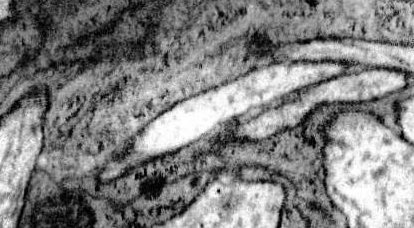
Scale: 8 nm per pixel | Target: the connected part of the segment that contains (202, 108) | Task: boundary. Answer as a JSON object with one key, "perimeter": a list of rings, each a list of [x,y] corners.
{"perimeter":[[[319,61],[319,63],[271,63],[269,67],[253,69],[243,77],[237,77],[233,81],[227,81],[215,89],[203,91],[199,95],[193,95],[189,99],[179,101],[165,113],[161,113],[157,119],[153,119],[135,139],[131,139],[125,145],[125,157],[123,159],[111,159],[103,171],[101,181],[111,181],[123,173],[127,173],[131,167],[145,163],[153,157],[175,153],[181,147],[187,147],[199,139],[209,137],[221,123],[229,123],[239,117],[247,117],[255,109],[265,109],[275,103],[279,103],[289,93],[309,87],[311,83],[323,83],[329,81],[349,69],[347,63],[341,61]]]}

